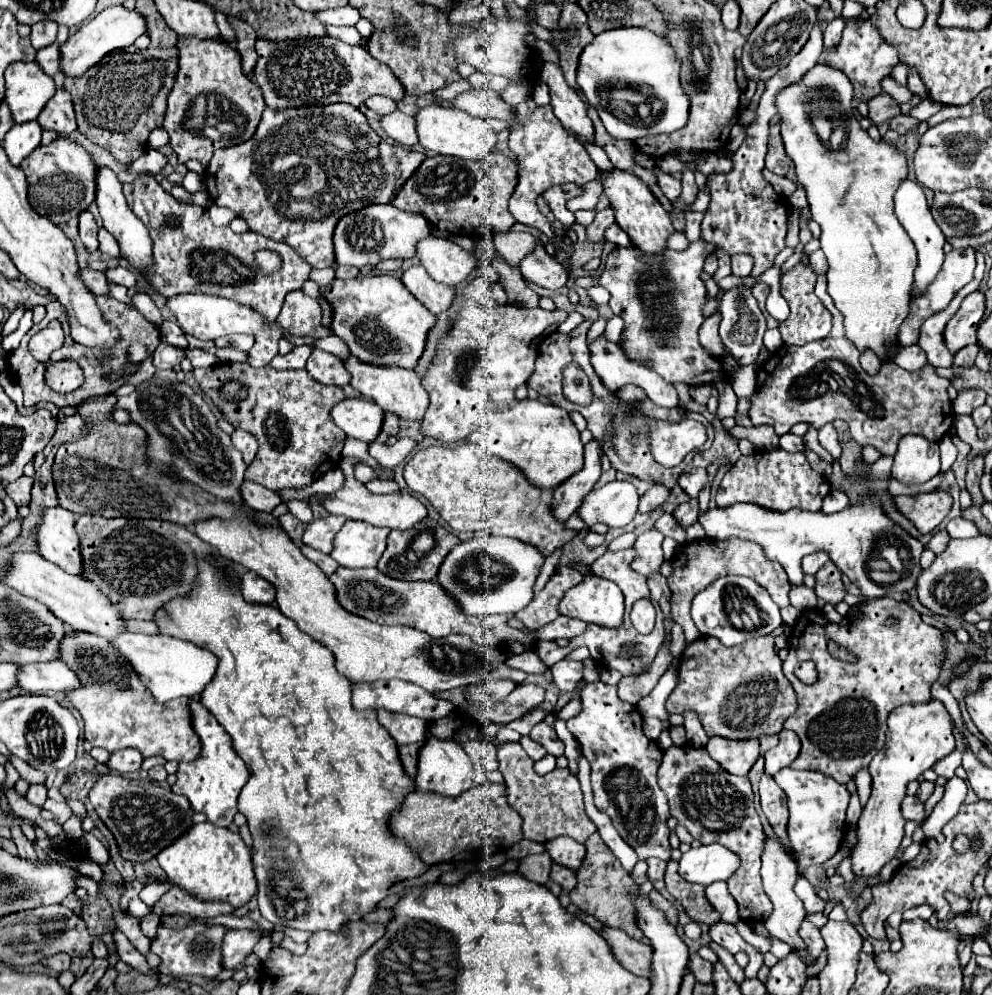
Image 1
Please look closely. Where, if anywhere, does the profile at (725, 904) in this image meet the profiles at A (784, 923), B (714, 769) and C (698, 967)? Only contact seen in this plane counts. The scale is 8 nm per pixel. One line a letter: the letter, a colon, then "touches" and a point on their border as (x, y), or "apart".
A: apart
B: touches (734, 900)
C: apart

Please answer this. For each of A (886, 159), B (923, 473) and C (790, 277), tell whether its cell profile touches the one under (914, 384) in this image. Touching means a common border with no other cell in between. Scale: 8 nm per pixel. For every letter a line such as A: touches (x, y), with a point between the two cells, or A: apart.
A: touches (834, 302)
B: touches (914, 434)
C: touches (824, 306)

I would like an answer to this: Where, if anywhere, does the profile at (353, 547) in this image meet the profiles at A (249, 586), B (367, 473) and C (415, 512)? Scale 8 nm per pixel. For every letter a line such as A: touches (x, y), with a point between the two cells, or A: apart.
A: apart
B: apart
C: touches (369, 523)

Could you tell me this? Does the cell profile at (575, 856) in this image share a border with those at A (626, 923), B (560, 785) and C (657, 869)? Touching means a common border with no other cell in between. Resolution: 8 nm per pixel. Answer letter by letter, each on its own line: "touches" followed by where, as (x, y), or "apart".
A: touches (583, 858)
B: touches (566, 836)
C: apart

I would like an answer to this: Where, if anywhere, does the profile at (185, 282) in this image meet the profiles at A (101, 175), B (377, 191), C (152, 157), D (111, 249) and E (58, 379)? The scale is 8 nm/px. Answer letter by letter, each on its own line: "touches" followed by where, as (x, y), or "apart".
A: touches (148, 234)
B: touches (284, 242)
C: touches (146, 171)
D: apart
E: apart

